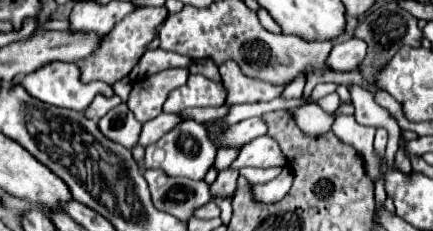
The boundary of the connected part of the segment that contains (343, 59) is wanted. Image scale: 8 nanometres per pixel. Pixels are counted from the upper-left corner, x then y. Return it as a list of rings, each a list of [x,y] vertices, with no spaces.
[[[350,38],[346,42],[334,44],[328,56],[328,66],[334,72],[350,72],[362,62],[362,58],[366,58],[366,42],[360,38]]]

